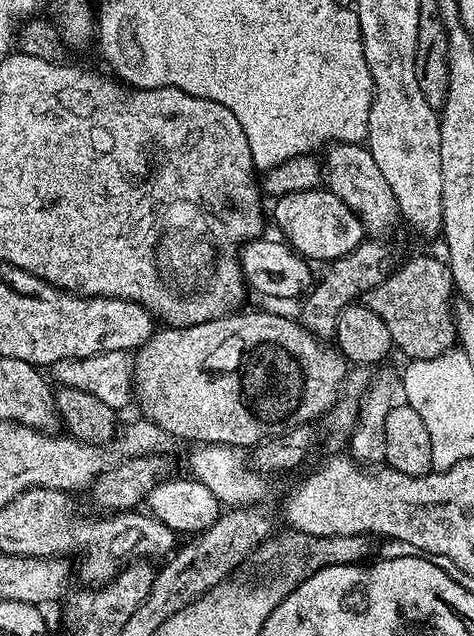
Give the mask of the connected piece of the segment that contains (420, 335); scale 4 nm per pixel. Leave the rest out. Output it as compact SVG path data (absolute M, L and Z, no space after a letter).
M416 255L409 263L395 268L374 289L364 292L362 302L382 321L392 334L392 345L409 360L438 357L457 346L454 318L454 284L452 270L443 258Z

